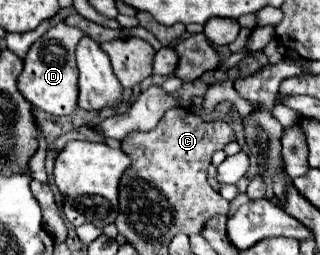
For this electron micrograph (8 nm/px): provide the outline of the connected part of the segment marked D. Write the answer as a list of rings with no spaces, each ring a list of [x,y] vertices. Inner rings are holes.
[[[60,22],[32,44],[32,48],[24,60],[24,70],[18,80],[18,88],[20,88],[22,96],[34,108],[44,110],[54,116],[70,116],[76,110],[78,68],[76,68],[74,50],[82,38],[84,38],[82,30]]]

